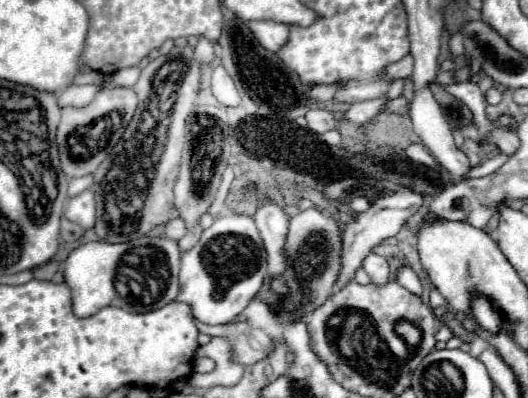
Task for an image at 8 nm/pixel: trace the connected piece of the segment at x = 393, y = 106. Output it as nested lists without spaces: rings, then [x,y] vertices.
[[[395,97],[395,99],[389,99],[383,109],[387,113],[395,113],[395,115],[407,115],[409,113],[409,101],[405,97]]]

